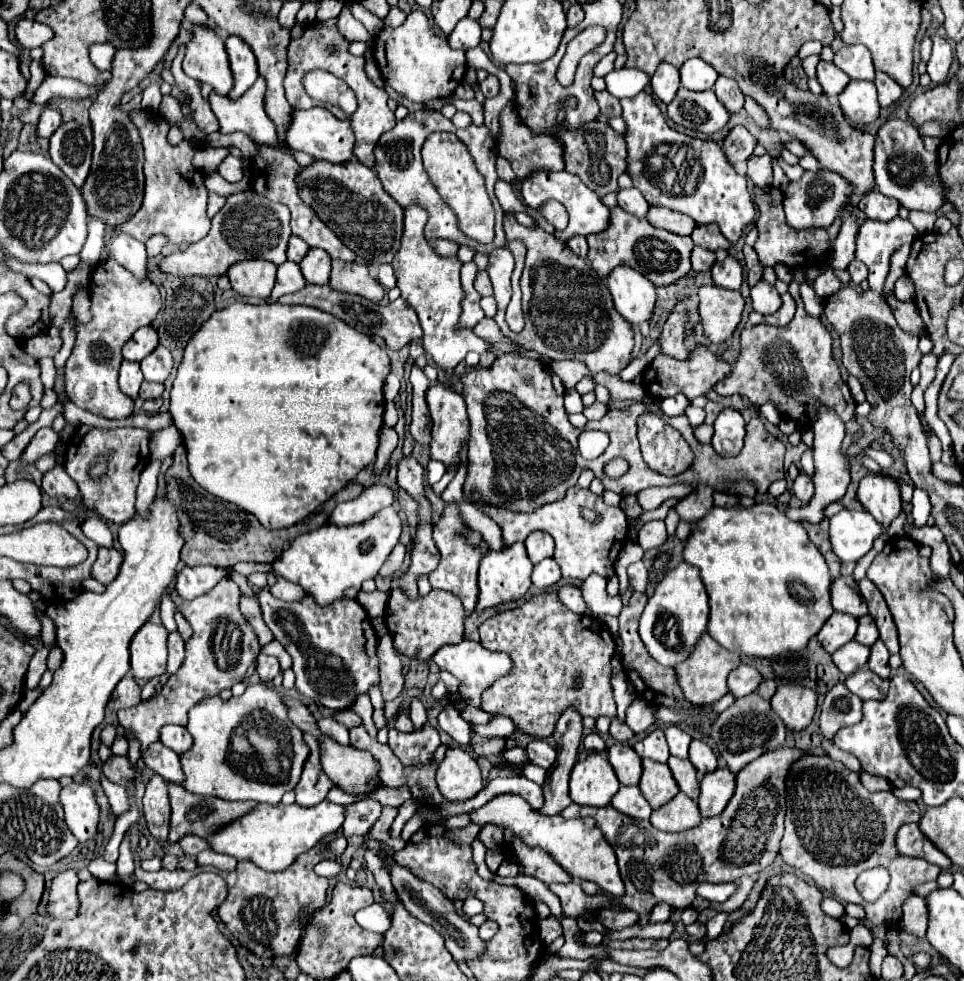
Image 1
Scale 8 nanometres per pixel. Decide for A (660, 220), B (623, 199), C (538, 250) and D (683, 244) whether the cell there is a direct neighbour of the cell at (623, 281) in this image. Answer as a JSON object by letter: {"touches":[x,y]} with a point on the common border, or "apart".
{"A":"apart","B":"apart","C":{"touches":[615,307]},"D":{"touches":[636,270]}}

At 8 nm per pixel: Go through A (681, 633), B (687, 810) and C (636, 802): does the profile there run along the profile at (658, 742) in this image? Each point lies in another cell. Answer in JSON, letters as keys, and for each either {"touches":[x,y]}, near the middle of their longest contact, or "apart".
{"A":"apart","B":"apart","C":"apart"}

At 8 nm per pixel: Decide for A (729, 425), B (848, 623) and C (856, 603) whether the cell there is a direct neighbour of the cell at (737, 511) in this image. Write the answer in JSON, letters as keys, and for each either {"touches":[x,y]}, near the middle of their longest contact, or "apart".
{"A":"apart","B":{"touches":[824,623]},"C":{"touches":[829,596]}}

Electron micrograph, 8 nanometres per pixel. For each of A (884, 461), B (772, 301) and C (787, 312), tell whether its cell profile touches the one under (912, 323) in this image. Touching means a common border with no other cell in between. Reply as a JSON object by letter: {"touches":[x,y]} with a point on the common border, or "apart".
{"A":"apart","B":"apart","C":"apart"}

